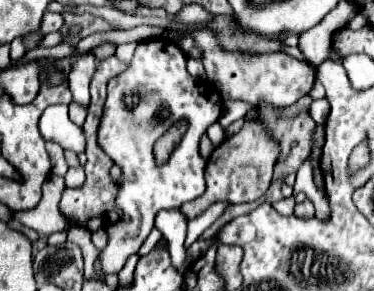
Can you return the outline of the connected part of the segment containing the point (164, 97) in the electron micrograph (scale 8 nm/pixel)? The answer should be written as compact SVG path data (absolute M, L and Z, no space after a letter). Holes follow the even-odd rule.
M161 38L139 44L133 54L133 62L117 78L107 84L107 100L97 130L97 142L101 150L121 168L121 180L117 182L117 206L129 216L123 228L107 226L109 244L101 250L103 274L119 272L129 254L137 252L143 240L153 230L153 218L163 208L179 208L185 202L197 200L205 192L205 158L199 152L199 140L207 128L219 120L223 100L211 82L197 82L185 66L187 58L177 44ZM187 118L189 130L181 144L173 150L163 170L157 170L153 160L155 140L177 120Z

